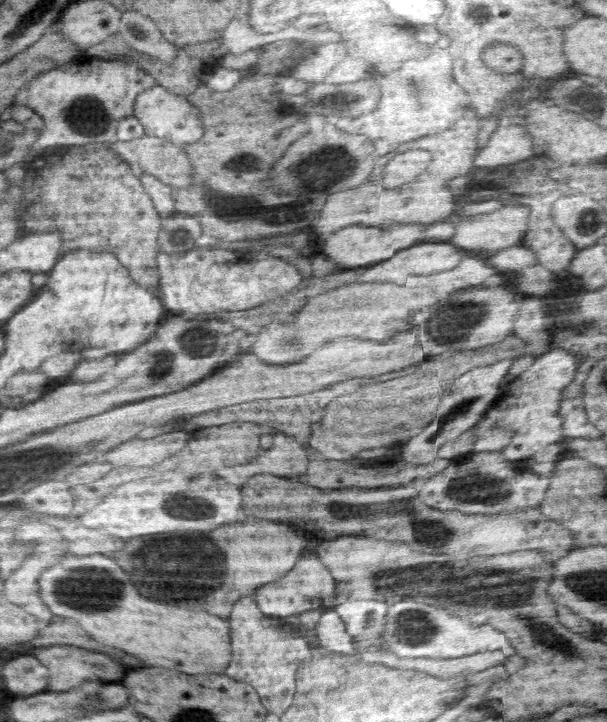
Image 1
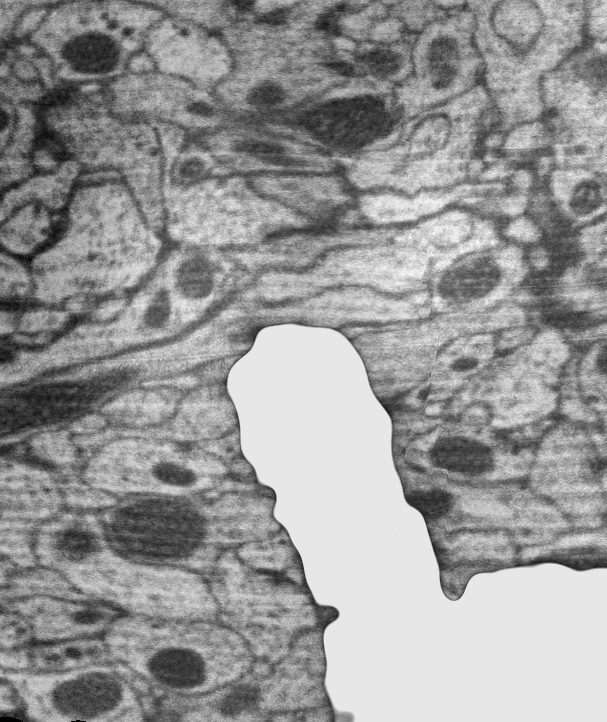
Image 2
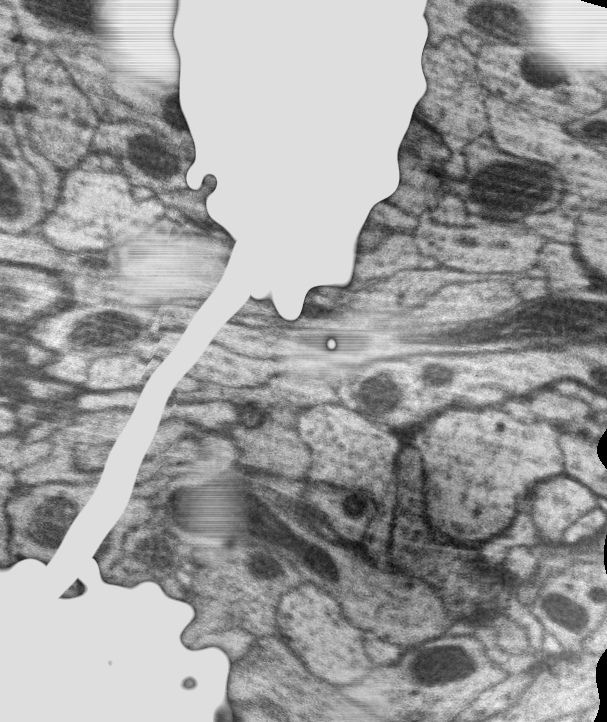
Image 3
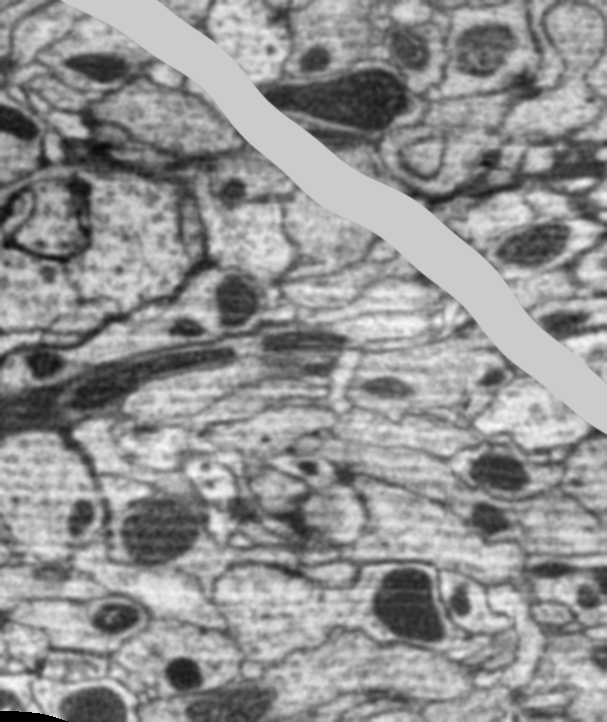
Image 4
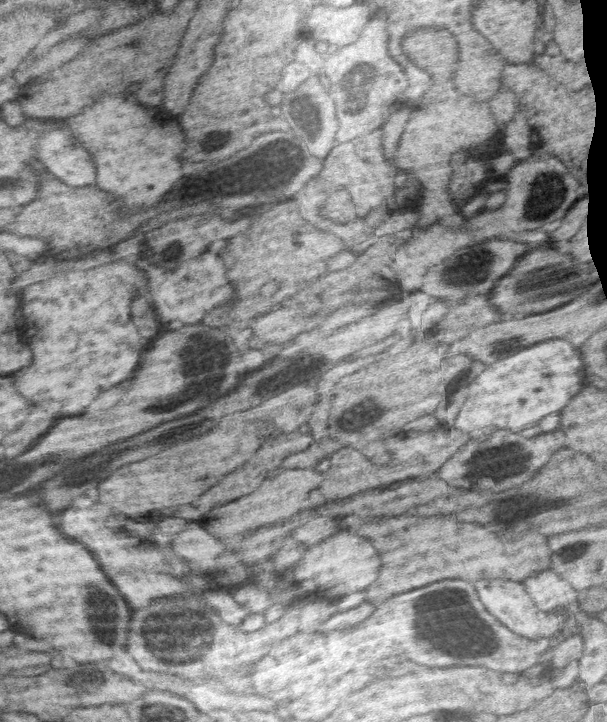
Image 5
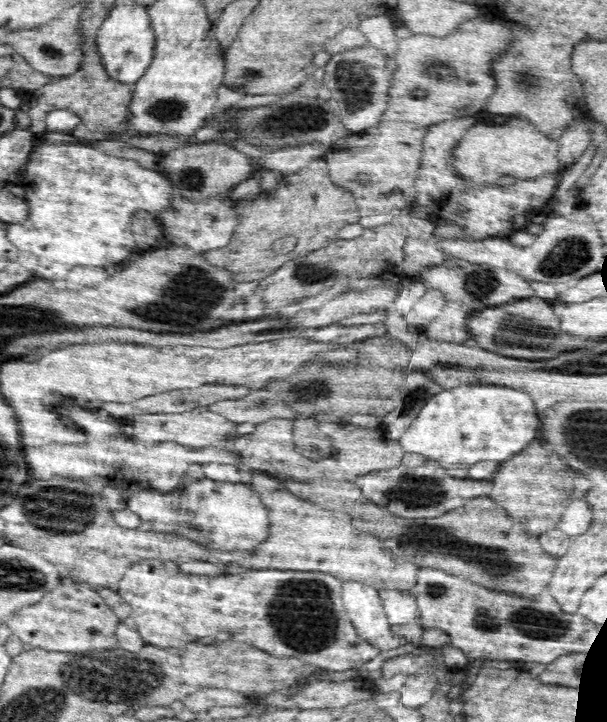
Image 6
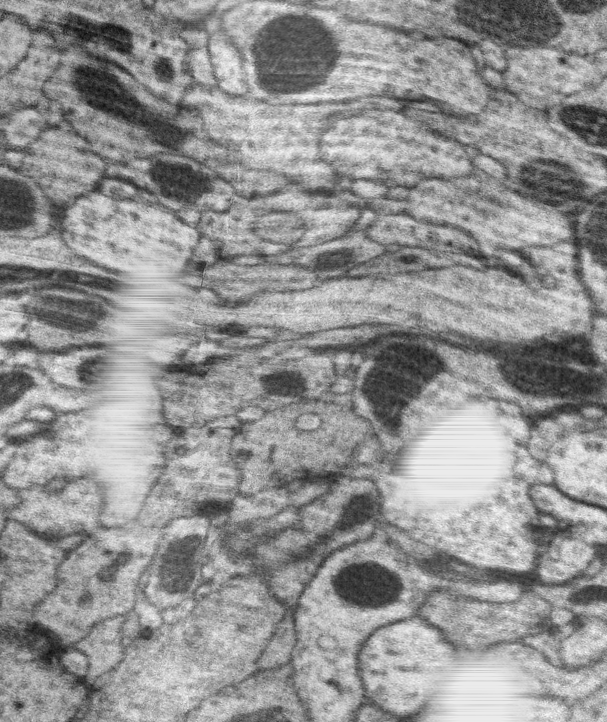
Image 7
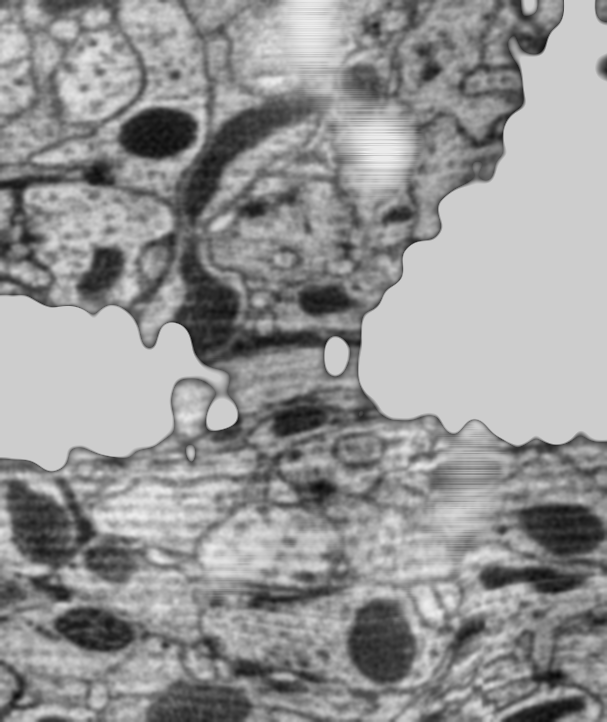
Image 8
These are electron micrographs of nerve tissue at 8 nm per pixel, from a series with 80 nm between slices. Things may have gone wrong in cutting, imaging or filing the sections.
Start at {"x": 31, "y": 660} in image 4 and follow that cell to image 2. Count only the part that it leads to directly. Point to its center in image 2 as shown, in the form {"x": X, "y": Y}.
{"x": 4, "y": 632}

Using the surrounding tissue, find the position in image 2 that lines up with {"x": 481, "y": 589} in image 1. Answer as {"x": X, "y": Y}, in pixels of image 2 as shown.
{"x": 469, "y": 565}

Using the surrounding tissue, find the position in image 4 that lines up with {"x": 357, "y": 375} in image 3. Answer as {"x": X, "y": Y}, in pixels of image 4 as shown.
{"x": 260, "y": 313}

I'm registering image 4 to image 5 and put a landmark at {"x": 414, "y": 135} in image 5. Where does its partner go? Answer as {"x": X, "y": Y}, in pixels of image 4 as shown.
{"x": 531, "y": 111}

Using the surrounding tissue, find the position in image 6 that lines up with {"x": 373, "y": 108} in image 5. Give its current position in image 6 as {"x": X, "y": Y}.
{"x": 437, "y": 102}

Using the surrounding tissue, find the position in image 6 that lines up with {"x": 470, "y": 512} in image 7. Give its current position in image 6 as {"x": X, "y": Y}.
{"x": 89, "y": 192}

